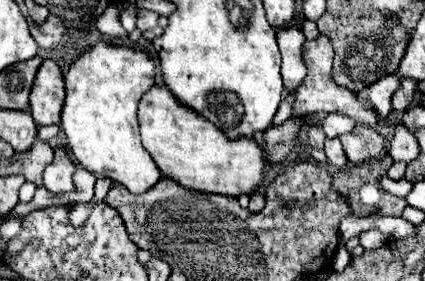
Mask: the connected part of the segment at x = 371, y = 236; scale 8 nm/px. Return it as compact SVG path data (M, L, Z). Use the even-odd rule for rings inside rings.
M371 228L371 230L367 230L367 232L363 232L361 236L359 236L359 242L361 242L361 246L365 248L365 250L375 250L375 248L381 248L383 244L385 244L385 234L383 232L379 232L377 228Z

